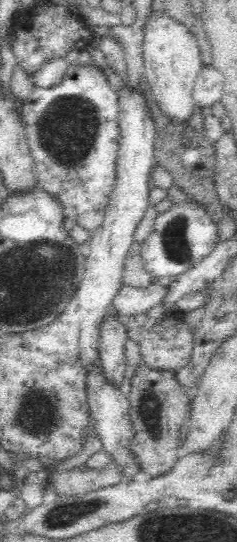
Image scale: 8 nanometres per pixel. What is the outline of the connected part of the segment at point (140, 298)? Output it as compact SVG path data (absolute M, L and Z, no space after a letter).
M155 280L149 287L135 288L122 286L112 301L113 310L125 317L127 314L138 314L154 305L161 304L171 292L170 287L163 287Z

